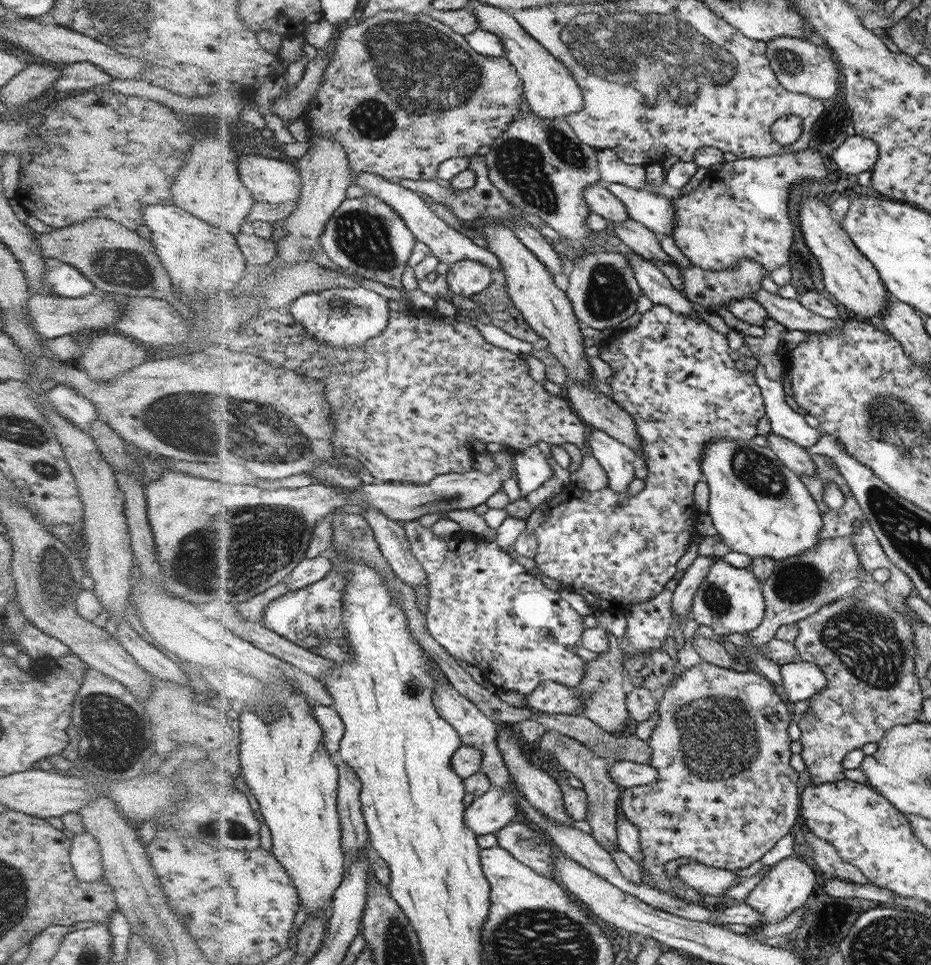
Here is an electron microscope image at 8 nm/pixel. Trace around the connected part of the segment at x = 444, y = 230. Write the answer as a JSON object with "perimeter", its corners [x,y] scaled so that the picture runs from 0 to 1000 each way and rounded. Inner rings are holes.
{"perimeter":[[[381,179],[381,191],[394,197],[394,199],[408,202],[415,209],[418,209],[424,217],[427,217],[432,224],[437,228],[439,235],[445,239],[449,249],[456,252],[464,259],[464,264],[468,265],[475,273],[487,276],[492,272],[509,269],[509,272],[524,275],[528,282],[538,280],[537,270],[528,264],[526,260],[516,257],[509,251],[489,237],[482,230],[479,230],[472,222],[461,212],[451,200],[447,200],[429,191],[429,187],[419,187],[404,181],[402,179]]]}

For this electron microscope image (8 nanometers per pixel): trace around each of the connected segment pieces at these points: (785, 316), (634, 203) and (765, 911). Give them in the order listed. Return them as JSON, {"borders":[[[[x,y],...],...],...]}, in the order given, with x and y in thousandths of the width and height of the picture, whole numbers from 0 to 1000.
{"borders":[[[[814,299],[809,310],[815,313],[826,325],[826,330],[835,332],[844,342],[860,342],[869,345],[890,345],[905,339],[903,331],[885,330],[874,325],[868,318],[855,310],[845,310],[836,304],[828,305],[822,299]]],[[[655,190],[651,194],[671,210],[677,227],[689,230],[708,245],[722,242],[725,237],[725,216],[720,206],[668,191]]],[[[851,884],[828,898],[829,902],[823,905],[801,931],[803,939],[809,939],[809,942],[814,942],[820,947],[817,955],[809,960],[811,962],[820,963],[825,959],[837,956],[844,948],[859,941],[876,918],[874,902],[857,887],[857,884]]]]}

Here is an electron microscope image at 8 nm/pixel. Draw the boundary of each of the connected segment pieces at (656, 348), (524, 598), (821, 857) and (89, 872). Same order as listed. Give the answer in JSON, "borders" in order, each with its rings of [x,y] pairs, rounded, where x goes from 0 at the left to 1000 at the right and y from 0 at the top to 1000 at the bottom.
{"borders":[[[[706,316],[704,319],[687,325],[681,331],[681,340],[676,343],[663,344],[647,354],[643,361],[643,370],[649,375],[653,375],[658,385],[657,394],[654,396],[660,407],[658,415],[681,434],[684,451],[689,454],[691,479],[696,487],[695,494],[692,496],[693,504],[681,514],[676,514],[673,509],[663,511],[653,505],[643,509],[633,509],[617,502],[610,502],[600,512],[589,516],[586,520],[582,520],[579,524],[584,534],[584,541],[573,551],[578,561],[578,572],[573,579],[579,589],[579,593],[599,601],[605,608],[623,616],[635,631],[650,633],[664,632],[666,629],[677,631],[680,627],[690,627],[690,625],[702,621],[705,616],[709,616],[713,611],[715,603],[726,595],[726,584],[735,576],[737,566],[741,562],[741,555],[748,553],[748,528],[737,526],[737,524],[745,522],[743,508],[745,508],[748,499],[756,495],[753,488],[753,475],[756,463],[763,457],[772,454],[806,457],[812,451],[812,441],[814,441],[816,434],[822,431],[822,425],[821,412],[814,398],[812,398],[810,387],[801,382],[793,384],[788,381],[788,375],[782,367],[780,346],[770,344],[752,328],[734,328],[715,316]]],[[[449,539],[437,540],[435,542],[435,547],[437,548],[439,559],[443,561],[444,571],[447,573],[449,580],[455,585],[455,589],[460,592],[461,600],[463,601],[463,605],[461,607],[463,612],[463,623],[461,624],[460,636],[458,636],[458,640],[460,640],[460,653],[464,655],[464,659],[466,659],[468,663],[472,663],[475,666],[475,669],[478,669],[477,672],[479,672],[481,676],[488,680],[488,682],[494,685],[501,685],[507,690],[511,690],[511,692],[518,696],[524,706],[527,706],[530,710],[539,715],[554,715],[554,717],[559,717],[559,719],[566,720],[569,719],[569,717],[571,717],[582,706],[595,706],[615,714],[621,713],[626,698],[629,696],[629,685],[619,678],[619,669],[624,668],[624,658],[628,653],[627,640],[623,638],[621,634],[618,634],[618,632],[612,628],[612,626],[610,626],[610,624],[608,624],[608,622],[604,622],[599,612],[597,613],[586,609],[578,597],[570,596],[567,591],[561,587],[561,584],[557,584],[553,579],[550,579],[546,572],[544,570],[539,570],[532,562],[523,562],[522,560],[516,559],[513,556],[501,558],[501,561],[497,563],[497,565],[491,564],[488,559],[475,560],[470,553],[466,553],[464,546],[460,547],[458,545],[453,545]]],[[[872,861],[858,865],[858,869],[873,881],[874,893],[887,909],[900,910],[923,917],[934,915],[924,902],[905,890],[888,870],[876,866]]],[[[90,860],[82,863],[76,872],[74,892],[82,911],[86,914],[103,914],[112,911],[108,881],[99,864]]]]}

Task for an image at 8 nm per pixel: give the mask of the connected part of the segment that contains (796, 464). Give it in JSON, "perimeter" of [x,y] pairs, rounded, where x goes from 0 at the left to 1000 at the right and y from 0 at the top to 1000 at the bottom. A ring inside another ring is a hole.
{"perimeter":[[[829,447],[825,448],[822,453],[827,466],[830,466],[831,470],[835,470],[839,479],[849,487],[852,487],[858,493],[870,492],[873,494],[875,492],[876,482],[866,463],[857,461],[852,456],[836,452]]]}

